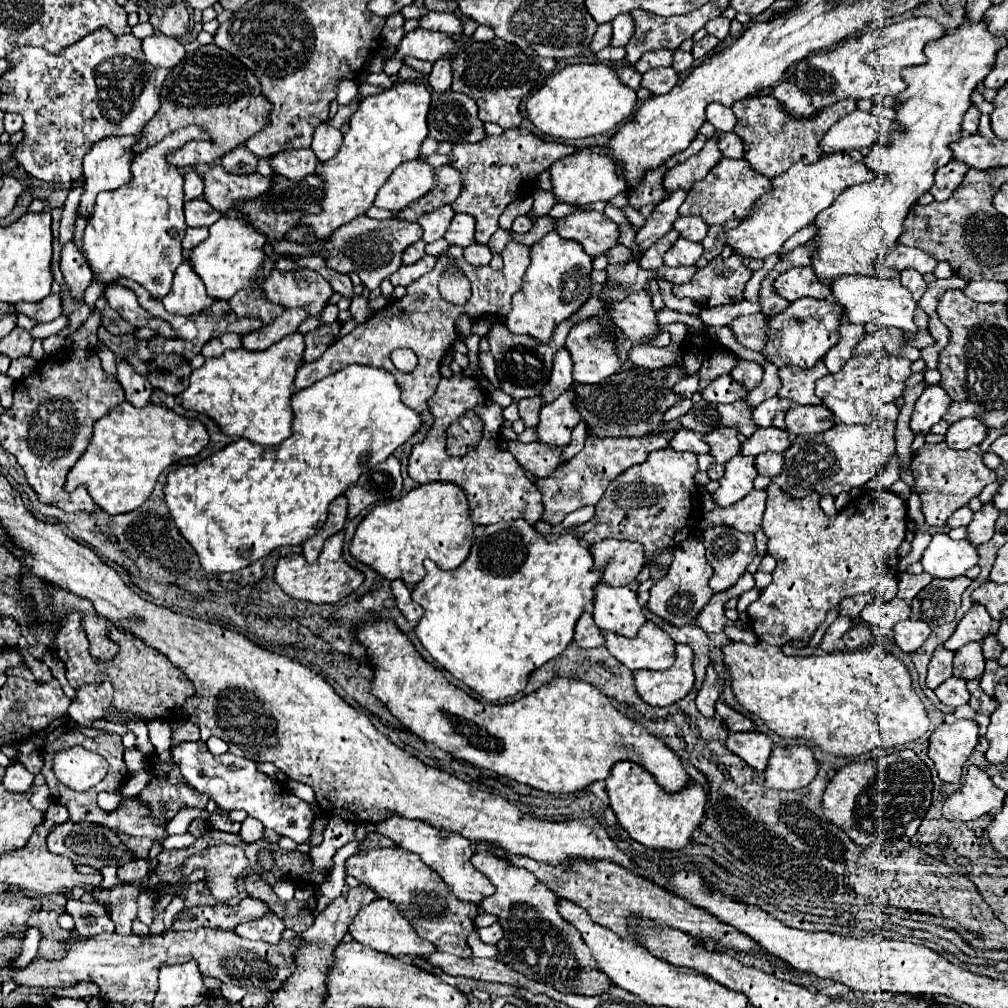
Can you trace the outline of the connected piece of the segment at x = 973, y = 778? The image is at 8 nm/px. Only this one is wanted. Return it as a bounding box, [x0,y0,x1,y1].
[942,766,1006,822]

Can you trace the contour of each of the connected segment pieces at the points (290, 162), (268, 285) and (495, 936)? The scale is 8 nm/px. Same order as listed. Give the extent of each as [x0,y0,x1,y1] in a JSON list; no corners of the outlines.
[[270,150,318,180],[260,268,334,316],[482,922,502,944]]

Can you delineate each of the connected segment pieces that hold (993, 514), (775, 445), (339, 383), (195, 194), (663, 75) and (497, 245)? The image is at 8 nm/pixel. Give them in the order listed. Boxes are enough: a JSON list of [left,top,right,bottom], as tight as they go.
[[966,502,998,546],[740,426,790,456],[164,364,420,572],[184,170,204,200],[640,68,678,96],[488,229,511,254]]

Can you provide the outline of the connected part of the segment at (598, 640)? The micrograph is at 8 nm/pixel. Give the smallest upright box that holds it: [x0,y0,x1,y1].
[574,612,604,648]

